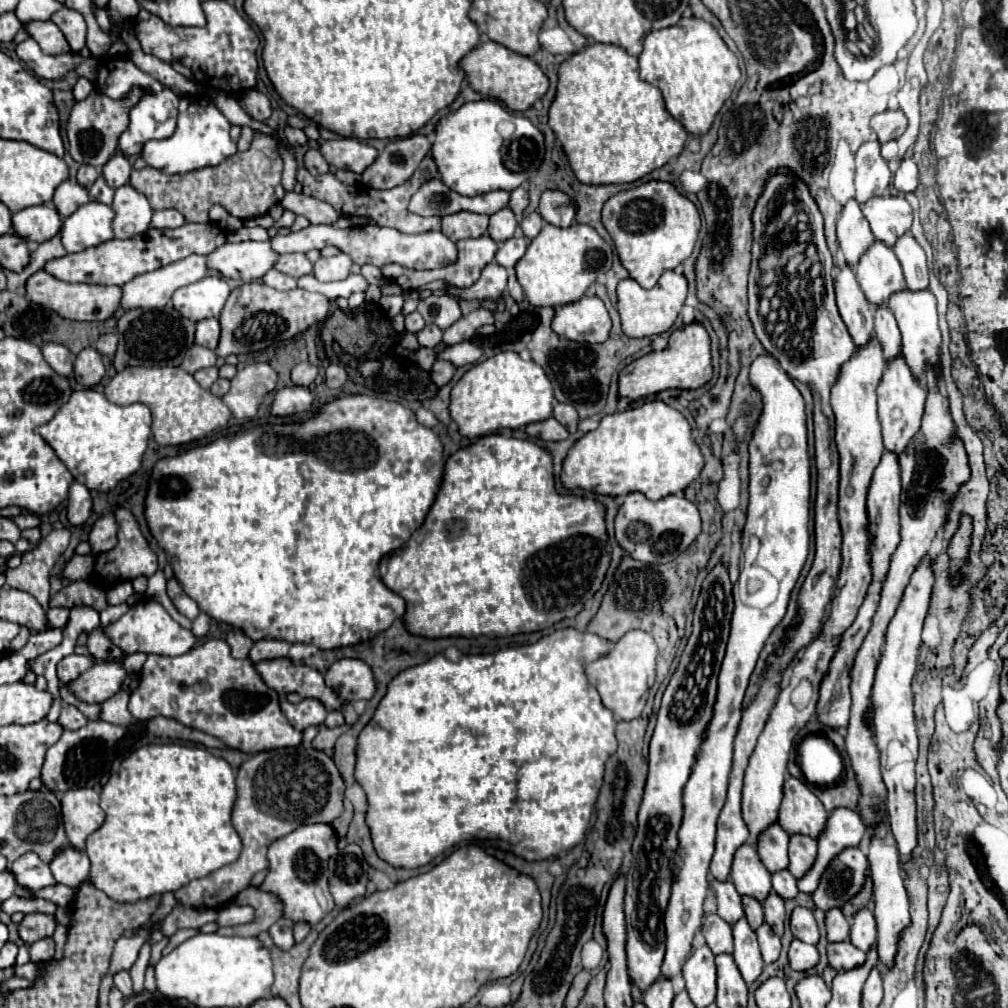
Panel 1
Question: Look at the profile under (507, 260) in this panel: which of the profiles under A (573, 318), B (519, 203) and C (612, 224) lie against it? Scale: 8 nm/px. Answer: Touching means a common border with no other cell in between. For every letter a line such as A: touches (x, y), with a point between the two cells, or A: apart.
A: apart
B: apart
C: apart

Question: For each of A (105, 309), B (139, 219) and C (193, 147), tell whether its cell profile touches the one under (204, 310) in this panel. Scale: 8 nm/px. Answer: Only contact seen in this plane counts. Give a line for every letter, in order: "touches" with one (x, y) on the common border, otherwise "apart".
A: apart
B: apart
C: apart

